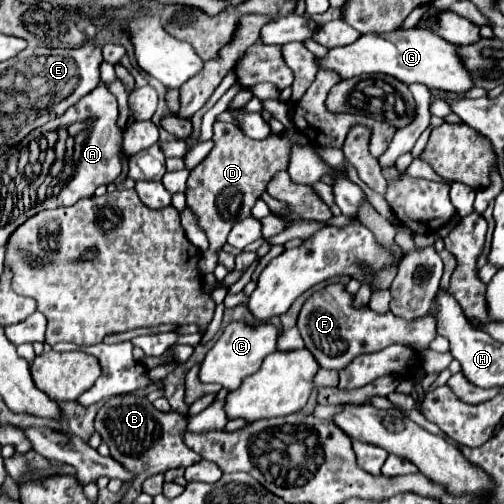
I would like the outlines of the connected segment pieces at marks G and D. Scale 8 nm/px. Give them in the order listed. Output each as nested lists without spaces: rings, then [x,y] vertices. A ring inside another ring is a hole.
[[[422,28],[394,30],[388,34],[368,34],[348,46],[330,48],[324,58],[318,58],[318,62],[322,70],[336,70],[342,80],[362,74],[388,74],[404,84],[418,82],[428,88],[446,92],[464,94],[474,88],[474,80],[458,54],[458,46],[446,42],[438,34],[432,34],[432,30]]]
[[[215,121],[213,126],[214,146],[208,156],[190,170],[186,182],[186,206],[194,212],[198,226],[206,232],[210,240],[210,248],[202,254],[200,270],[204,274],[212,274],[218,266],[218,250],[226,244],[226,236],[230,228],[250,216],[254,202],[266,190],[272,176],[280,170],[288,168],[290,162],[290,148],[292,144],[308,144],[310,140],[304,138],[294,126],[288,132],[268,136],[264,140],[248,138],[240,128],[232,123]]]

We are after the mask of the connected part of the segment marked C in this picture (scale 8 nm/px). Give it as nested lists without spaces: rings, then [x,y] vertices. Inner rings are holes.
[[[236,320],[236,322],[228,324],[222,330],[220,338],[214,342],[214,346],[208,350],[208,354],[202,362],[202,368],[200,368],[200,380],[202,382],[216,382],[222,388],[236,390],[248,374],[254,374],[260,368],[262,360],[268,354],[276,352],[276,338],[278,338],[278,328],[270,322],[250,326],[244,320]]]

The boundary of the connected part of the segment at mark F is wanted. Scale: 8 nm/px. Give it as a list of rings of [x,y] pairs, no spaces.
[[[334,284],[312,294],[306,300],[298,316],[298,330],[304,338],[306,348],[314,354],[316,362],[322,368],[342,370],[356,356],[378,352],[390,344],[412,344],[420,352],[426,350],[436,336],[436,320],[432,316],[424,316],[414,322],[404,322],[404,318],[398,318],[390,312],[376,314],[370,308],[356,310],[352,306],[352,294],[348,294],[344,286]]]

